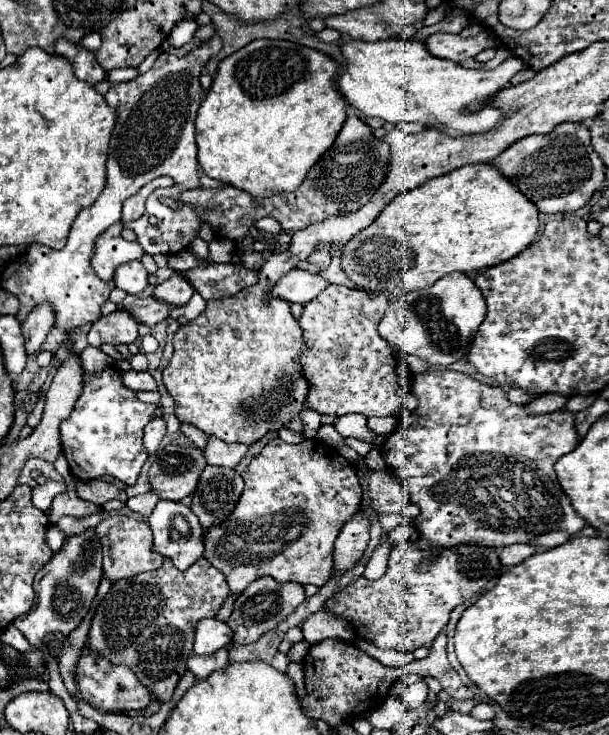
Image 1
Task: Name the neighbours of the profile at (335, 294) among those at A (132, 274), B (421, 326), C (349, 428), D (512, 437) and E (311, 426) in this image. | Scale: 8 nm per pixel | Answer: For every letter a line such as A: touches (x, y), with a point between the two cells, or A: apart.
A: apart
B: touches (378, 330)
C: touches (353, 412)
D: touches (412, 382)
E: touches (314, 409)

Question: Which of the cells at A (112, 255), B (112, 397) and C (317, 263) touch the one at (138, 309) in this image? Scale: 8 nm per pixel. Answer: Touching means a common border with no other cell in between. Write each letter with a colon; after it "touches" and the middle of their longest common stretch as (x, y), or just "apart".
A: apart
B: apart
C: apart

